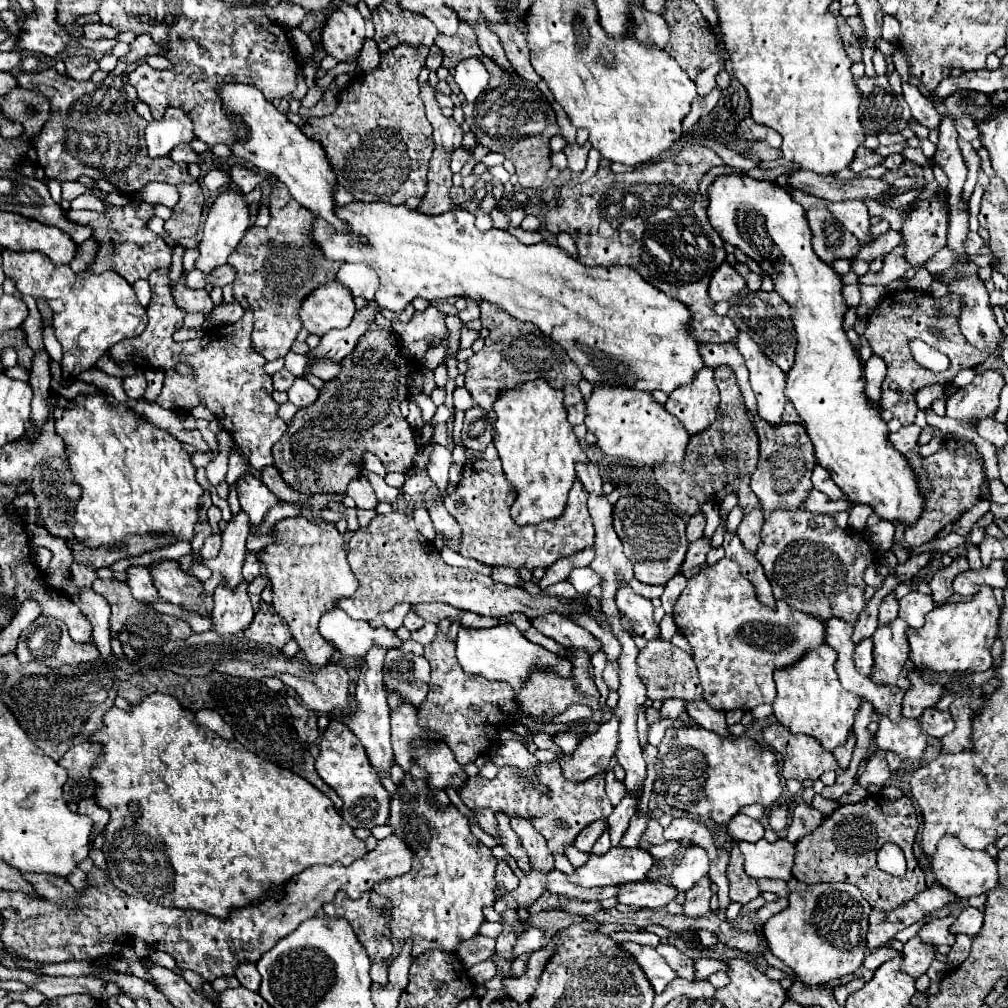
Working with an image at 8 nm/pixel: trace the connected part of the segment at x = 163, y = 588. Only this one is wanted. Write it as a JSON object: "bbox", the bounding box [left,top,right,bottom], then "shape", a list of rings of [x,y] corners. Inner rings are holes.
{"bbox":[148,561,214,617],"shape":[[[160,561],[150,565],[148,569],[154,577],[154,585],[160,597],[164,597],[170,603],[184,605],[184,609],[188,611],[196,611],[204,617],[210,617],[214,601],[204,595],[202,583],[196,577],[186,575],[176,565],[176,561]]]}

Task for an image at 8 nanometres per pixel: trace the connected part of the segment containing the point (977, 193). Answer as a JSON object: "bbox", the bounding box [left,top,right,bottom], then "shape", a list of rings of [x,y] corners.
{"bbox":[969,183,983,232],"shape":[[[977,183],[969,200],[969,229],[974,232],[977,232],[980,227],[978,215],[983,193],[983,188]]]}

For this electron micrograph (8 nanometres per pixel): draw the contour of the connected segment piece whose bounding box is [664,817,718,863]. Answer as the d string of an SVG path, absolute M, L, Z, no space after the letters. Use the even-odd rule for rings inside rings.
M682 817L682 819L674 819L670 823L668 829L664 829L664 837L670 841L670 839L676 839L676 841L682 841L682 839L688 839L692 841L694 845L700 845L706 849L706 853L710 860L710 863L716 860L716 845L714 845L714 839L712 839L712 833L698 821L694 819L688 819L688 817Z

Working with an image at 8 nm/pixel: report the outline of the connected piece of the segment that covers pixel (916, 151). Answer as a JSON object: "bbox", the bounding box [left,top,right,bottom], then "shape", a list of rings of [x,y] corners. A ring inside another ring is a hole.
{"bbox":[902,147,932,165],"shape":[[[906,147],[906,149],[902,151],[902,155],[904,155],[908,161],[914,161],[916,165],[932,165],[932,163],[928,163],[926,155],[922,153],[922,149],[920,148]]]}

